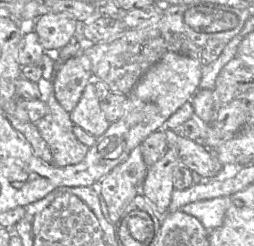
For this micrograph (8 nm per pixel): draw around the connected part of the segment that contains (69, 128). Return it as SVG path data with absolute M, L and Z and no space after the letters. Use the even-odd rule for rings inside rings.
M44 81L43 99L48 112L35 124L51 151L52 163L60 167L78 164L85 158L89 147L74 135L74 123L69 112L57 101L51 81Z

